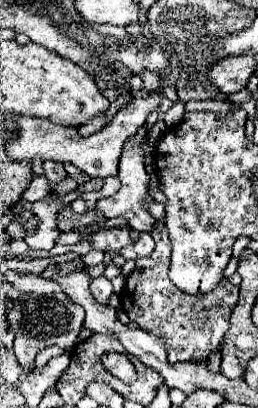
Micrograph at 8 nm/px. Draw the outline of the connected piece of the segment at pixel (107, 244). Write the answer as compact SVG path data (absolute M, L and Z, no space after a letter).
M101 228L89 239L92 247L103 252L115 251L119 252L119 248L127 246L131 242L129 238L129 230L121 230L121 228Z

